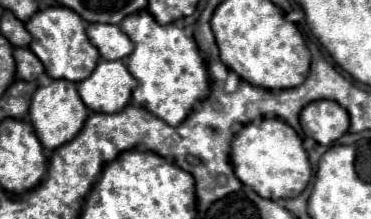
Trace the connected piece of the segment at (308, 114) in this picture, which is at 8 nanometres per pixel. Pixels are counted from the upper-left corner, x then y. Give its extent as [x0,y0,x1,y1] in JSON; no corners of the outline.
[301,101,349,145]

